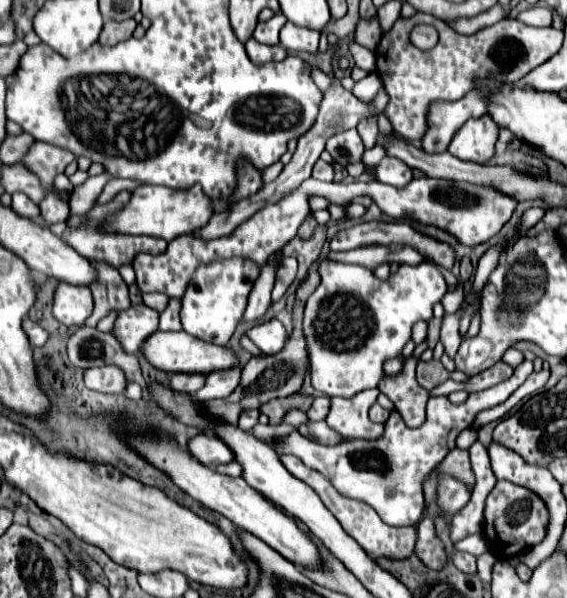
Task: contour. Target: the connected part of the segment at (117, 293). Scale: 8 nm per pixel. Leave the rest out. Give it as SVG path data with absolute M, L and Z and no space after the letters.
M91 262L99 274L99 282L95 286L91 286L93 292L93 300L95 300L95 308L93 314L85 320L83 326L97 326L97 322L101 318L105 318L109 312L121 312L125 308L129 308L129 292L127 292L127 284L123 282L121 274L107 264L101 262Z

